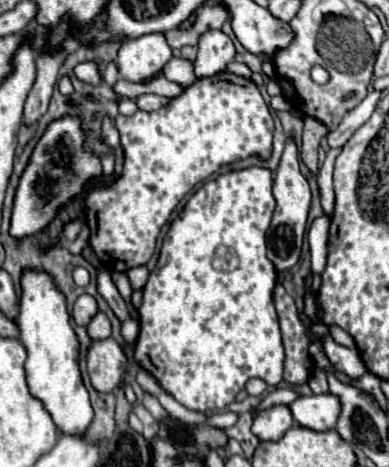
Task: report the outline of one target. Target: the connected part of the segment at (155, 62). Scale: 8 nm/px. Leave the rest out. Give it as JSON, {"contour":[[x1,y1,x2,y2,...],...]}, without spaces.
{"contour":[[146,34,146,36,138,36,134,40,128,40,122,44,122,48,118,50,118,58,116,58,116,66,118,72,124,80,130,82,146,82,150,78,154,78,156,74,162,72,164,64,172,58,172,50,166,44,162,34]]}

